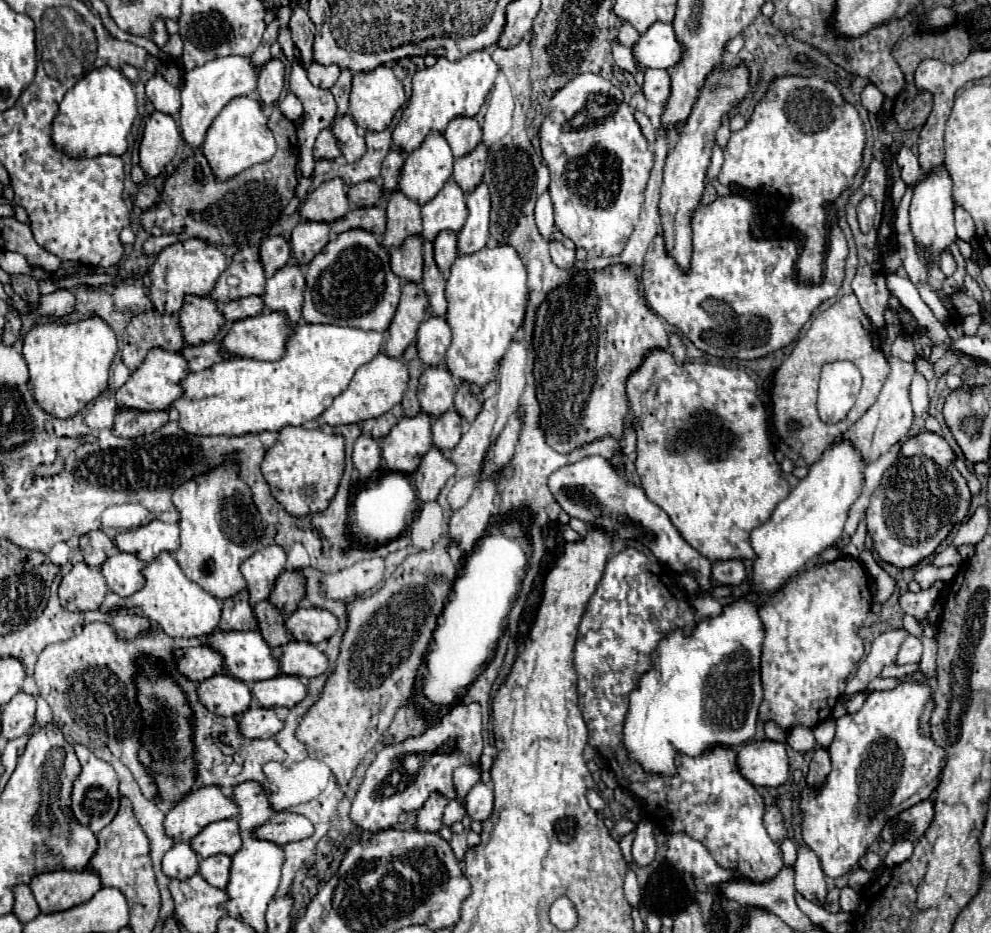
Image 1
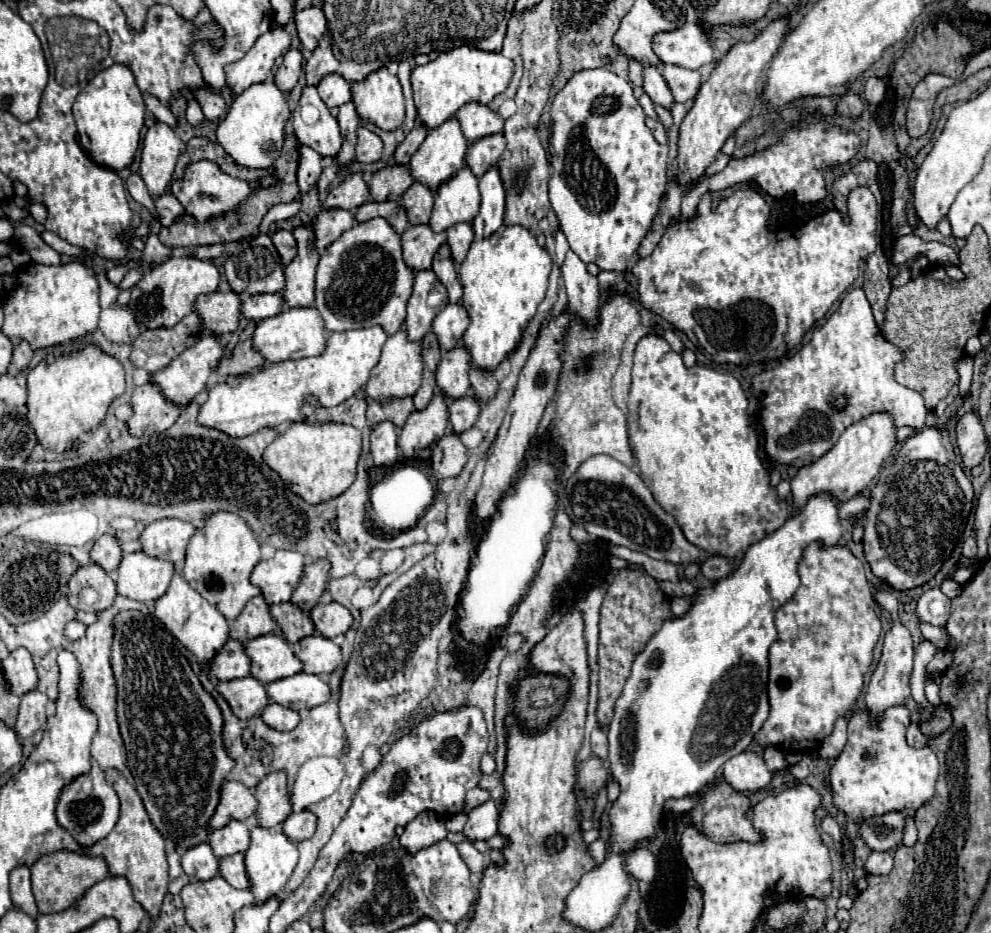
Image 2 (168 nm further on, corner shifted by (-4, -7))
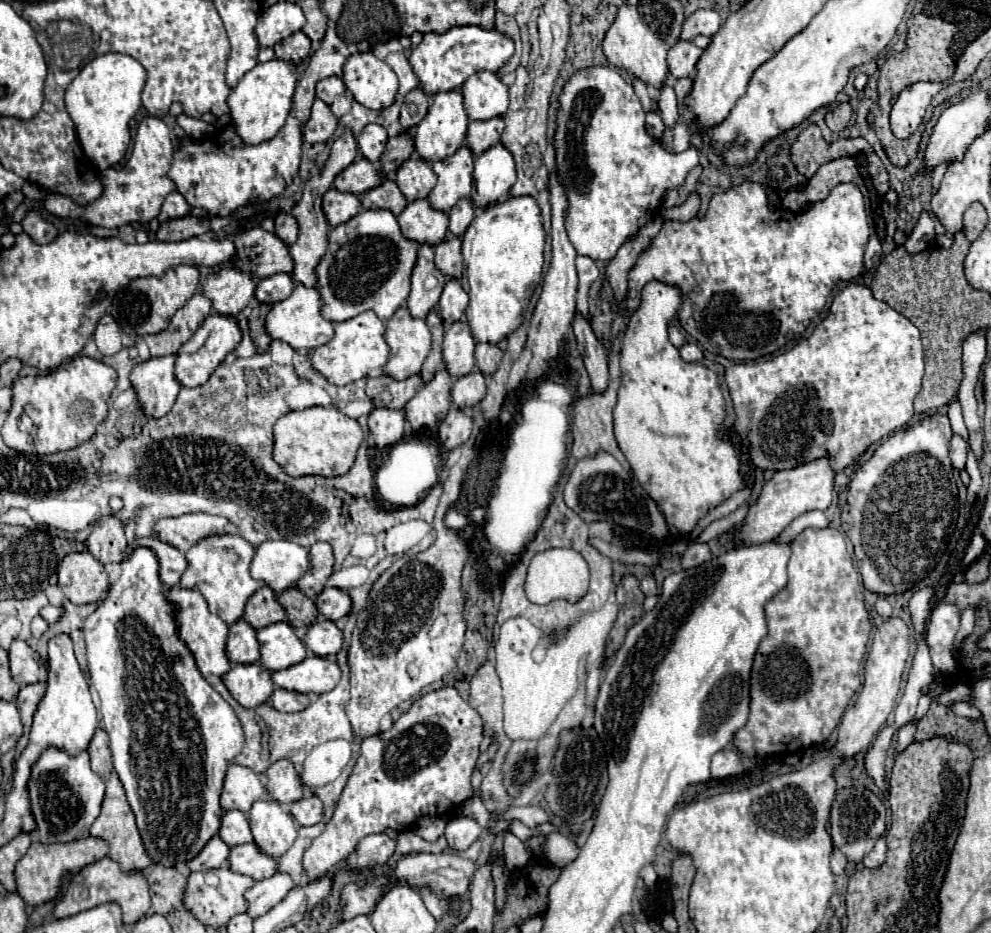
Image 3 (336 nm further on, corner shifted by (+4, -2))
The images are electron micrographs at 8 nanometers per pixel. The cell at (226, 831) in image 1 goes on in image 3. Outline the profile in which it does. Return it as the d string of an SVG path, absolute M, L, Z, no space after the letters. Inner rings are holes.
M225 811L221 817L221 827L219 827L219 837L223 839L223 843L227 843L229 847L235 845L243 845L243 843L251 843L253 835L249 831L249 821L247 815L243 811Z

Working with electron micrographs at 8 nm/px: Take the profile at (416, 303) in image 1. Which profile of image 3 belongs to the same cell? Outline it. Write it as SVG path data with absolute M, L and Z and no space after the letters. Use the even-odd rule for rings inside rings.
M421 245L411 275L411 293L407 297L407 309L411 317L425 319L427 313L437 307L445 283L447 279L433 263L433 247Z

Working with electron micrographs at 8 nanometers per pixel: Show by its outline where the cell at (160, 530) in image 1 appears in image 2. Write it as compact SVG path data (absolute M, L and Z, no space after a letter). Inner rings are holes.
M157 520L149 524L141 534L143 552L149 556L165 558L177 566L185 560L185 550L191 536L197 532L197 526L183 520Z

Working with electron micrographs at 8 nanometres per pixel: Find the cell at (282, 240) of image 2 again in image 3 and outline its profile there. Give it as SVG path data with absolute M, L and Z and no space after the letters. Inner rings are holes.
M277 215L275 217L275 235L285 243L285 245L291 245L297 241L297 221L291 217L291 215Z

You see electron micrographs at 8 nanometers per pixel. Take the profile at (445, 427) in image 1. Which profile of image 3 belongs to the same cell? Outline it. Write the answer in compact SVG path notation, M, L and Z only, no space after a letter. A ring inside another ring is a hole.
M479 371L455 379L453 387L451 387L451 399L453 399L455 407L465 411L465 409L471 409L473 405L477 405L485 397L485 391L487 391L485 381L487 381L487 377Z

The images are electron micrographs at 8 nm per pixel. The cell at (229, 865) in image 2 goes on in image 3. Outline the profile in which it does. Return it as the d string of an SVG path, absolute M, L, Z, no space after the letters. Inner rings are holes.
M245 843L245 845L237 845L229 851L229 869L239 873L239 875L247 875L255 881L265 879L269 875L273 875L277 871L277 861L269 859L267 855L261 855L261 851L257 851L255 843Z

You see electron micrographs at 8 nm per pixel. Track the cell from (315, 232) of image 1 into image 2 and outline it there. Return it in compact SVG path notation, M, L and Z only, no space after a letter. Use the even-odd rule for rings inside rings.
M341 208L321 210L315 218L315 246L323 252L345 230L353 228L353 224L355 224L355 216L349 210L341 210Z

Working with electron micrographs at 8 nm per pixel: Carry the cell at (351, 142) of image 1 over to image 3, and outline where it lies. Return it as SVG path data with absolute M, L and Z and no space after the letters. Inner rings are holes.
M367 125L357 135L357 145L361 149L361 155L371 161L373 165L379 163L379 157L387 143L387 131L381 125Z

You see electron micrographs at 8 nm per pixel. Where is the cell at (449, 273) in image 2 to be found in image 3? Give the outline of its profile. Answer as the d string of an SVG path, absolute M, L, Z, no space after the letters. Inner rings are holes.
M447 231L445 239L435 247L435 265L449 279L461 277L461 271L463 271L461 241L449 231Z

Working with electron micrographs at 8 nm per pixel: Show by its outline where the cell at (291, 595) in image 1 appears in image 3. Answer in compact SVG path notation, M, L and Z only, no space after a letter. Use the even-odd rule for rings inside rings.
M317 541L309 549L309 569L299 577L295 587L311 601L323 591L325 581L333 573L333 551L329 543Z

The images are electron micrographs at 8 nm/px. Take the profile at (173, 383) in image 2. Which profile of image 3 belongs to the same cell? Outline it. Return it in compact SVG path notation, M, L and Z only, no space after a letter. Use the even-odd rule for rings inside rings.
M209 315L203 325L197 329L197 333L179 347L175 353L175 377L181 387L199 387L209 379L209 375L215 371L215 367L223 361L227 353L231 353L237 343L241 341L241 331L237 323L231 317L225 315Z

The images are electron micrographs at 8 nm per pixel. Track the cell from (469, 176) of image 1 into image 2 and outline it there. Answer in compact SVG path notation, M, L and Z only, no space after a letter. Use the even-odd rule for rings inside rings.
M491 134L481 140L475 140L467 150L467 166L473 170L473 174L479 178L483 176L497 160L501 158L505 150L505 138L503 134Z

